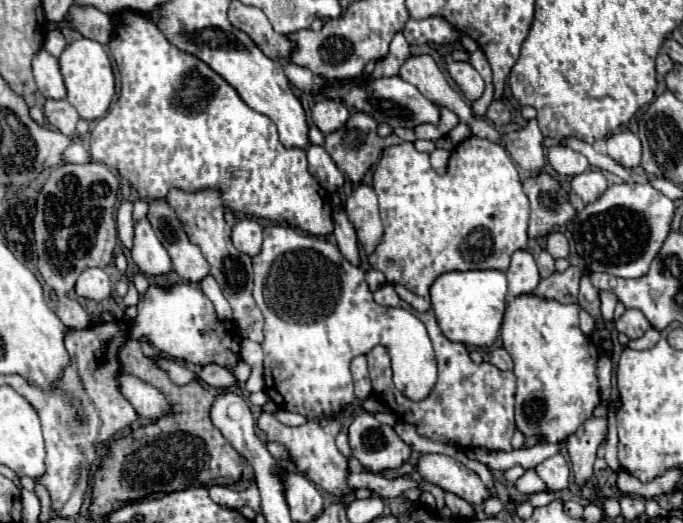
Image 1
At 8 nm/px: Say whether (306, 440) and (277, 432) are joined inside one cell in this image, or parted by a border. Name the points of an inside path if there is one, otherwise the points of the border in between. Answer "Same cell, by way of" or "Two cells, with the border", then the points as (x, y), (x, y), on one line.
Same cell, by way of (293, 444)

